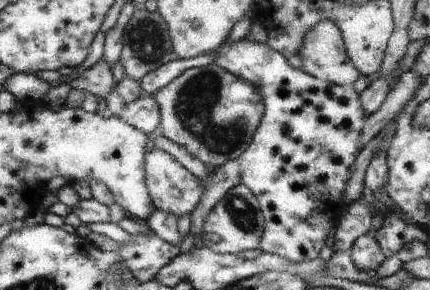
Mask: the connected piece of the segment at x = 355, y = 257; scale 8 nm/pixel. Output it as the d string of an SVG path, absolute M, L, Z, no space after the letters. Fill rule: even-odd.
M374 232L359 237L349 256L359 271L368 274L374 273L375 269L379 269L387 259Z

